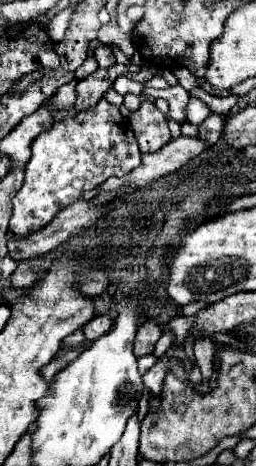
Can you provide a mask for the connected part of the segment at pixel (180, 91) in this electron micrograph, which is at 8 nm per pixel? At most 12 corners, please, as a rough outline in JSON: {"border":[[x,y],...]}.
{"border":[[181,86],[165,90],[145,88],[145,96],[169,102],[171,118],[185,122],[185,106],[189,94]]}

